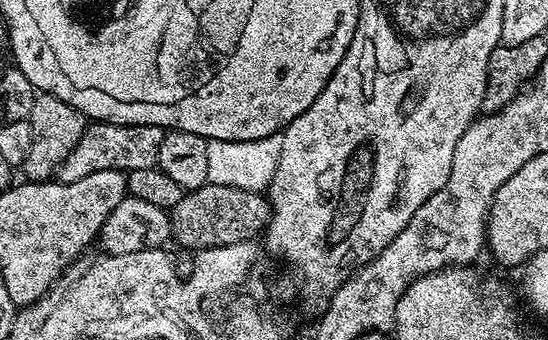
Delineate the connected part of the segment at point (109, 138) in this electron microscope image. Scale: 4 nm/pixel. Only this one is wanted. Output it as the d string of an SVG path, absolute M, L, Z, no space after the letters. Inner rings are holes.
M108 121L88 124L81 139L77 139L77 147L65 155L57 180L61 183L77 183L77 179L85 179L85 175L93 175L93 171L121 169L132 173L154 169L159 164L159 148L164 132L159 125L118 125Z

